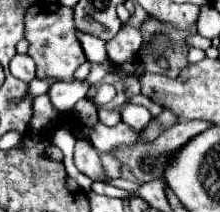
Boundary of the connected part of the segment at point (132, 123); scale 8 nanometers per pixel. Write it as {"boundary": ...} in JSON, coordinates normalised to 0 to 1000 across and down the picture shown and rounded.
{"boundary":[[[586,467],[559,486],[559,580],[577,580],[586,599],[605,599],[614,627],[623,627],[623,646],[659,637],[659,608],[677,590],[677,571],[686,571],[686,533],[659,505],[614,495]]]}

